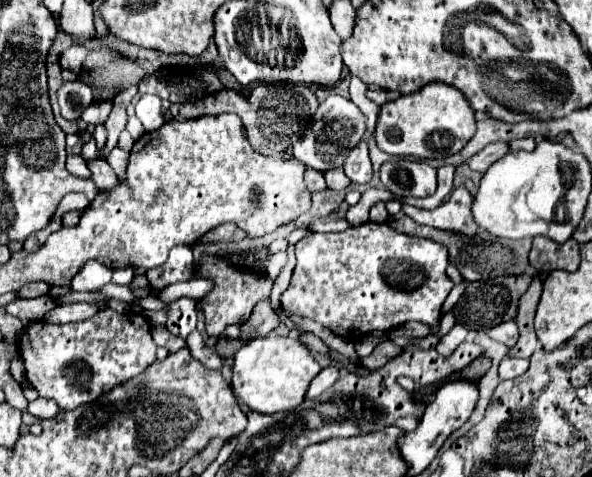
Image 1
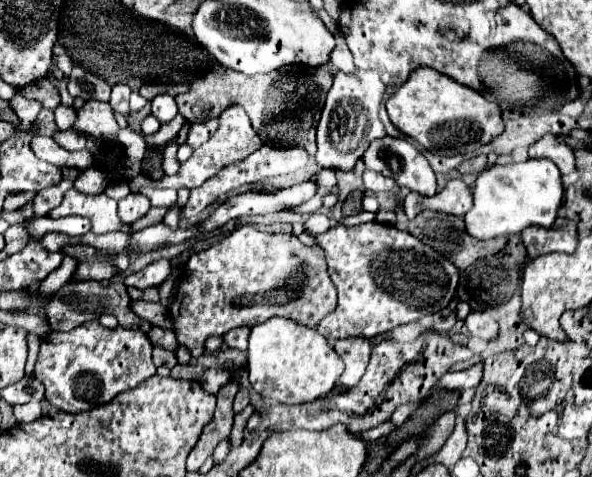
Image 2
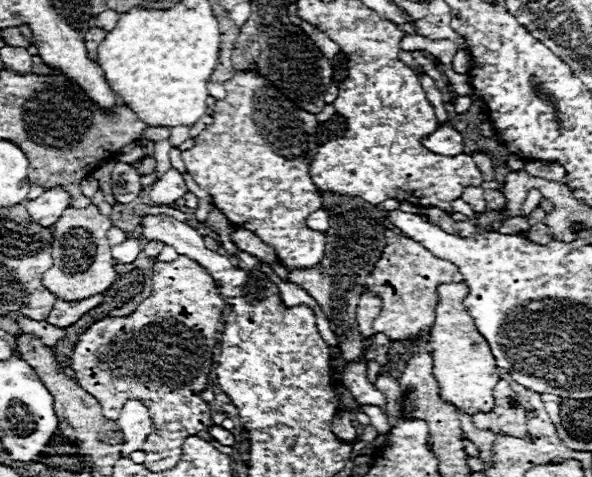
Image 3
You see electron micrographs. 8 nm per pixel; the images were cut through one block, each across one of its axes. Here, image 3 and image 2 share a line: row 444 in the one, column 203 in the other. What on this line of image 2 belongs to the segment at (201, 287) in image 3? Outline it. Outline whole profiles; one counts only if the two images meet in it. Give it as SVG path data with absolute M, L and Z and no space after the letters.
M232 106L232 108L228 108L228 110L222 112L222 116L220 116L220 128L216 130L216 134L206 144L202 144L200 148L196 148L194 154L182 164L182 174L188 176L190 184L200 184L208 176L214 176L214 172L218 172L220 166L244 160L248 154L252 154L254 150L258 150L262 144L264 142L254 132L248 114L242 108Z

